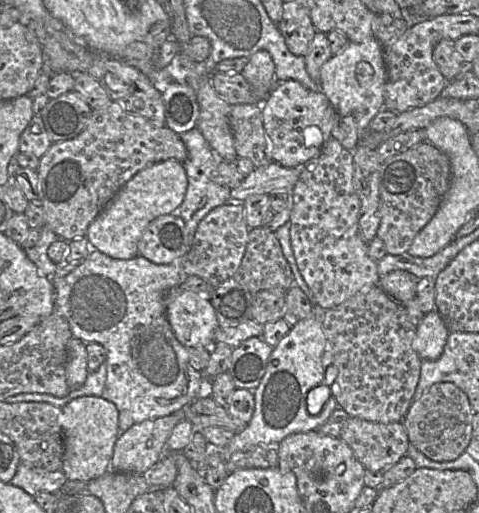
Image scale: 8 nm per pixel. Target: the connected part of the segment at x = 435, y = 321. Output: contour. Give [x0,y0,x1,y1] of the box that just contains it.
[412,310,449,360]

